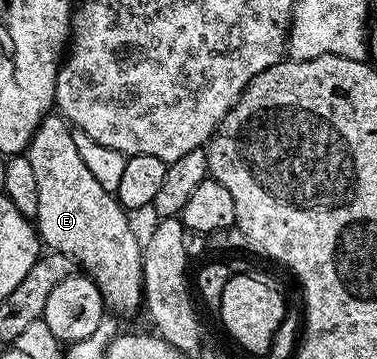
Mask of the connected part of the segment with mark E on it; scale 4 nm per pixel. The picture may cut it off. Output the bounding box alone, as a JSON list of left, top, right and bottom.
[24,115,144,315]

